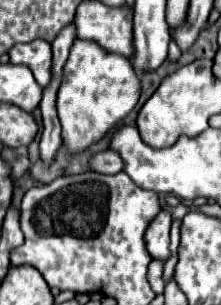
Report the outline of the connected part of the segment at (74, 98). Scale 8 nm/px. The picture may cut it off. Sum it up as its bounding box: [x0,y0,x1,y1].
[56,40,140,154]

